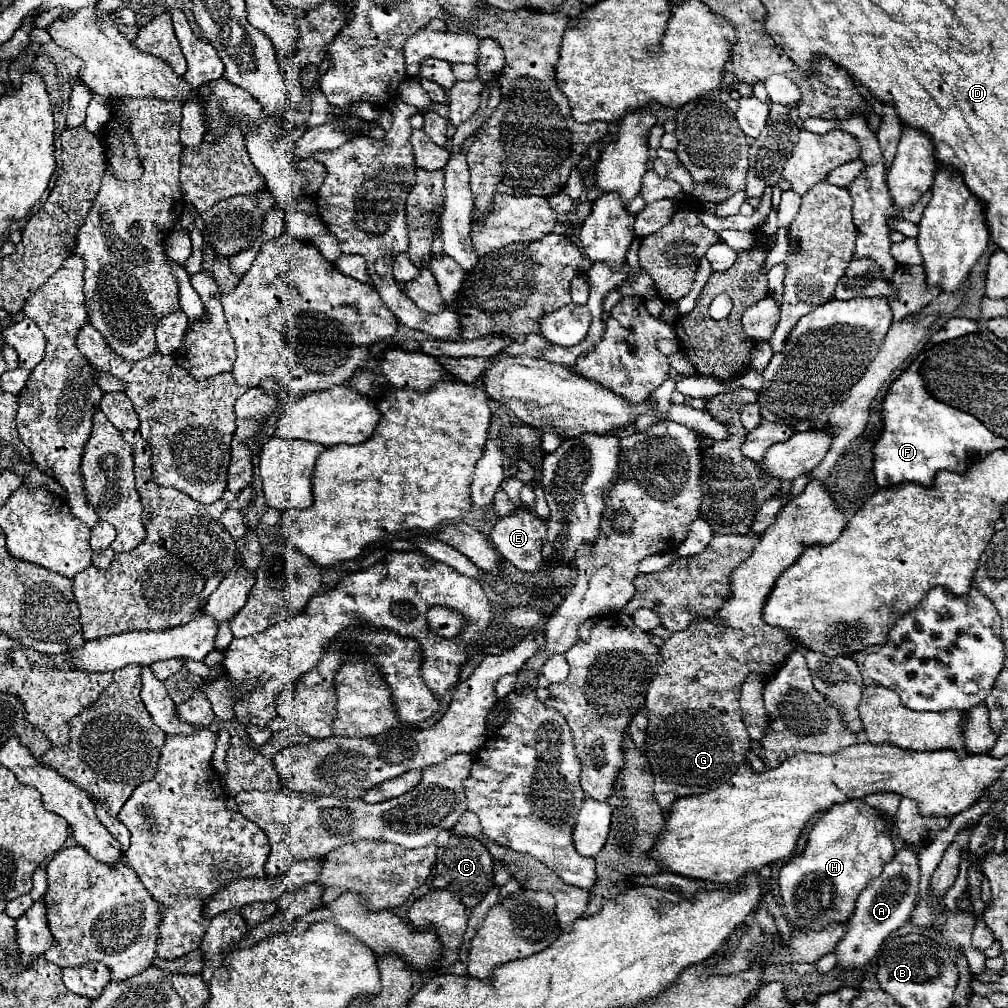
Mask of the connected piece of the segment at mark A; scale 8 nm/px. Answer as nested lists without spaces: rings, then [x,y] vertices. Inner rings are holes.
[[[910,850],[896,852],[892,862],[884,866],[878,880],[872,880],[856,900],[856,910],[846,922],[846,934],[836,944],[836,950],[834,950],[840,968],[844,970],[862,968],[864,964],[868,964],[878,952],[880,944],[910,918],[914,910],[916,892],[918,892],[918,878],[920,878],[920,872],[918,872],[916,852],[910,852]]]

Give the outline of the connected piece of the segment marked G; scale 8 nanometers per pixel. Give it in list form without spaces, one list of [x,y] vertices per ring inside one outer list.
[[[808,484],[800,496],[792,498],[778,512],[774,524],[760,536],[760,542],[754,548],[752,556],[732,572],[730,596],[716,612],[716,616],[710,620],[694,620],[688,628],[674,632],[660,648],[664,662],[658,666],[658,674],[650,682],[646,694],[648,738],[644,744],[644,752],[654,774],[654,796],[664,814],[670,812],[674,800],[682,796],[702,794],[710,786],[726,782],[730,778],[730,772],[748,762],[752,740],[748,736],[748,730],[744,728],[738,706],[742,684],[748,674],[758,674],[762,682],[770,682],[796,648],[796,640],[786,628],[776,628],[764,622],[762,608],[766,604],[766,598],[772,594],[778,576],[786,568],[790,568],[808,546],[818,542],[834,542],[844,528],[846,518],[842,516],[842,512],[838,512],[838,508],[834,508],[834,502],[830,500],[830,494],[826,494],[824,486]]]

